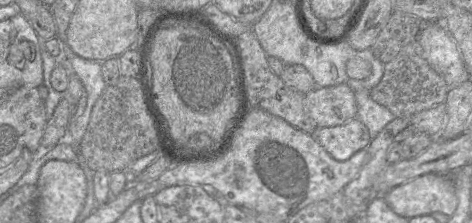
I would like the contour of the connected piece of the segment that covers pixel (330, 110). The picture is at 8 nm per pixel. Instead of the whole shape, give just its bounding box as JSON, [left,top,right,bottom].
[304,84,356,128]

